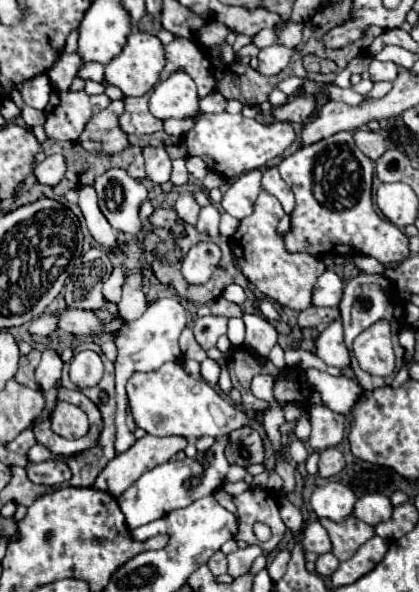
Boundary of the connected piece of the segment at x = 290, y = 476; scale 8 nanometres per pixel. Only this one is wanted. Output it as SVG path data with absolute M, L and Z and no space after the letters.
M282 455L276 459L276 473L284 479L284 487L282 487L282 491L284 491L284 493L290 493L290 491L294 489L294 485L296 485L296 481L294 481L294 473L296 473L296 469L294 469Z

